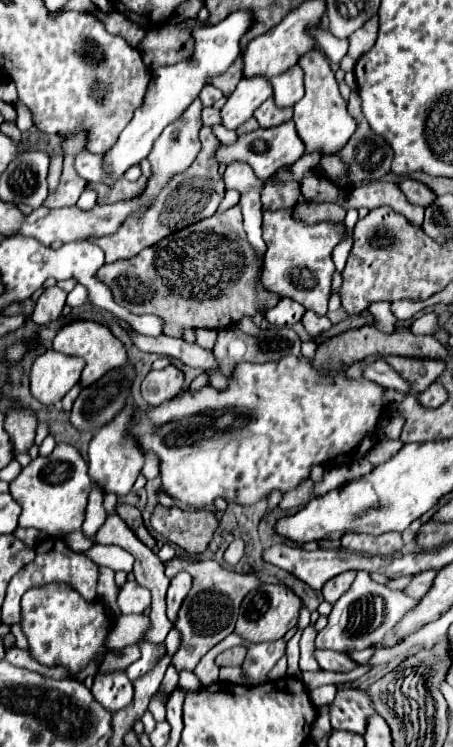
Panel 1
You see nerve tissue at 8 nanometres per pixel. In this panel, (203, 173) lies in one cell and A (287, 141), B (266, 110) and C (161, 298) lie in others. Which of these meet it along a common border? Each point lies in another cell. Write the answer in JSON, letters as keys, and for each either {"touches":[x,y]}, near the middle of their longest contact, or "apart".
{"A":{"touches":[214,156]},"B":"apart","C":{"touches":[161,239]}}

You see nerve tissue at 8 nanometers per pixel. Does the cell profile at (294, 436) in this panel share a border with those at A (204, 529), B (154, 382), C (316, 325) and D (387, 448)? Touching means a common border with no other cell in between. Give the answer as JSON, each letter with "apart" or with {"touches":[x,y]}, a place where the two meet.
{"A":{"touches":[193,507]},"B":{"touches":[166,400]},"C":"apart","D":{"touches":[371,448]}}

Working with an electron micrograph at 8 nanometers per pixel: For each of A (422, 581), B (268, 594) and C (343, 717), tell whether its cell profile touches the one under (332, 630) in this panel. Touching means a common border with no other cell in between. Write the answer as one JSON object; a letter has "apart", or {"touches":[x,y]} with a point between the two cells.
{"A":{"touches":[409,596]},"B":"apart","C":"apart"}

